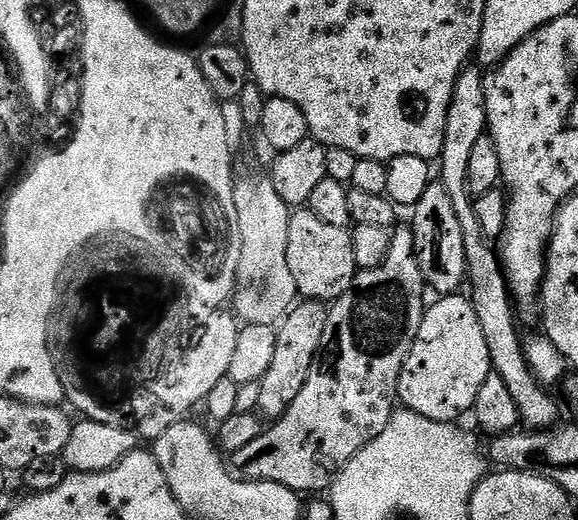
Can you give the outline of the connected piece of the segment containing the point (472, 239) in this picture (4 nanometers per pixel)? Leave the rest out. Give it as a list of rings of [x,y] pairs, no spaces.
[[[465,67],[461,69],[454,83],[454,93],[450,99],[450,109],[446,111],[446,131],[442,151],[438,158],[438,181],[446,187],[446,195],[450,195],[450,203],[454,203],[454,211],[458,213],[458,223],[462,223],[462,235],[466,247],[467,288],[472,288],[470,300],[478,315],[478,323],[482,326],[482,336],[486,338],[486,347],[490,350],[492,371],[506,383],[510,396],[520,412],[520,425],[528,431],[551,429],[561,420],[560,409],[554,398],[550,397],[545,386],[540,385],[526,363],[522,337],[516,334],[516,319],[512,315],[513,304],[510,302],[508,288],[500,258],[493,242],[484,236],[484,228],[474,215],[473,198],[469,196],[466,181],[466,170],[469,158],[478,139],[486,136],[488,116],[486,115],[486,99],[484,98],[485,74],[479,68]]]

